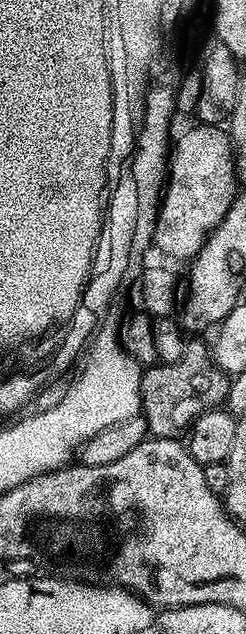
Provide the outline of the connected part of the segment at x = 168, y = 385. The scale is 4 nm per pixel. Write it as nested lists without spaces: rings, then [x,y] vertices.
[[[201,338],[186,343],[179,362],[158,362],[146,367],[141,373],[140,415],[147,422],[149,436],[180,437],[198,416],[226,403],[230,383],[230,377],[213,361],[210,345],[206,341],[204,344]]]

